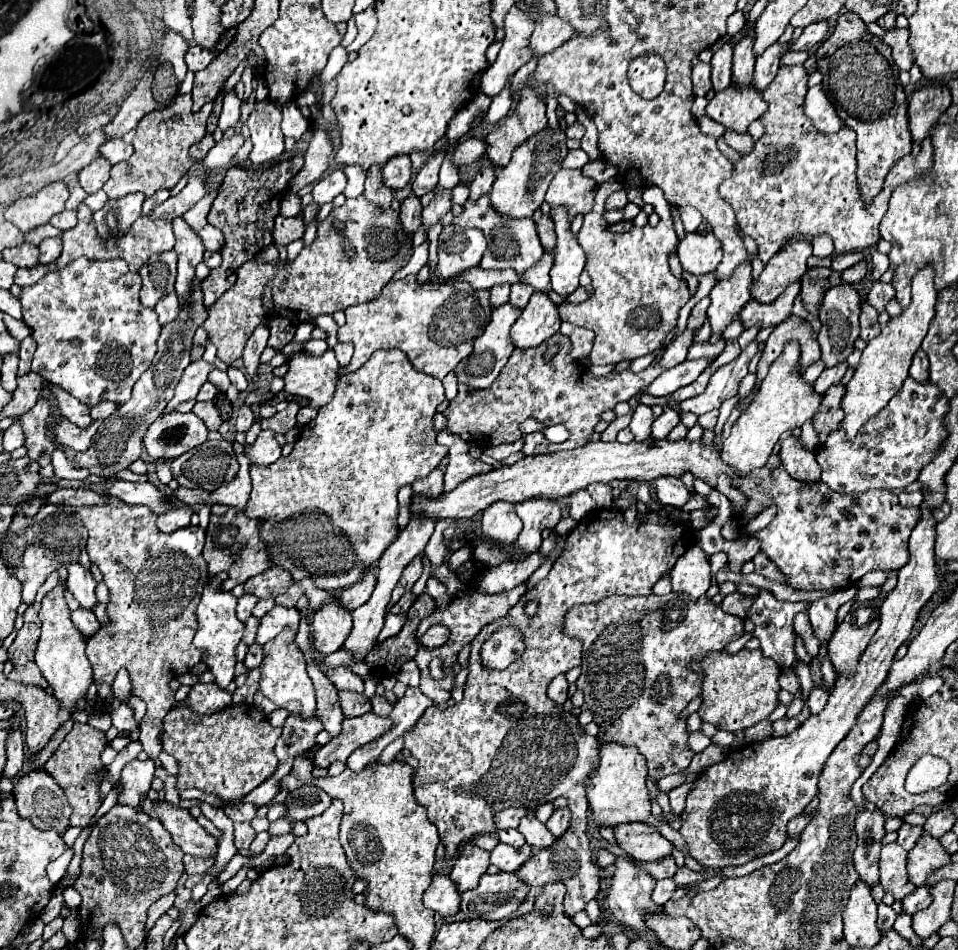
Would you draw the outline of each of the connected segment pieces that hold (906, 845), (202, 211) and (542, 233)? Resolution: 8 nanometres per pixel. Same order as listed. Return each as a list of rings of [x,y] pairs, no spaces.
[[[902,824],[902,828],[898,830],[898,844],[904,850],[912,850],[916,840],[922,836],[922,826],[910,826],[910,824]]]
[[[216,190],[208,192],[200,202],[194,204],[194,208],[190,208],[190,210],[184,214],[184,220],[186,220],[196,232],[200,232],[200,228],[208,224],[208,222],[206,222],[206,216],[208,216],[208,212],[210,212],[210,208],[212,208],[212,202],[214,202],[216,194],[218,194]]]
[[[538,208],[532,214],[532,220],[538,226],[538,236],[540,236],[540,242],[542,242],[544,250],[552,250],[554,244],[556,244],[556,234],[554,234],[554,222],[552,222],[552,218],[548,214],[542,214],[542,210]]]

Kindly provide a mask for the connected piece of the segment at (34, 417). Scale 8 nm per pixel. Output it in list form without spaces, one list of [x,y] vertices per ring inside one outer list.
[[[38,400],[36,406],[22,416],[22,428],[26,434],[24,446],[28,448],[28,458],[32,458],[40,466],[50,464],[50,456],[56,448],[54,440],[48,438],[50,436],[48,420],[50,420],[50,404],[46,400]]]

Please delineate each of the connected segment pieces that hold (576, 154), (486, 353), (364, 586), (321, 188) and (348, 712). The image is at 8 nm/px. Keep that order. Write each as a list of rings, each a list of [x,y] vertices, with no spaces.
[[[570,150],[562,162],[562,168],[582,168],[588,162],[588,154],[584,150]]]
[[[502,304],[502,306],[492,310],[492,320],[486,326],[484,334],[474,340],[474,352],[456,366],[456,374],[458,374],[460,384],[468,384],[474,388],[486,388],[498,378],[500,370],[504,368],[504,364],[508,362],[508,358],[514,350],[514,344],[510,338],[510,328],[520,318],[520,314],[522,314],[522,310],[512,306],[512,304]]]
[[[366,572],[360,582],[356,582],[356,584],[352,584],[352,586],[348,586],[348,588],[342,590],[342,596],[340,596],[342,606],[348,608],[350,612],[356,610],[364,602],[368,602],[374,586],[376,586],[376,576],[372,572]]]
[[[334,170],[330,176],[322,178],[314,190],[312,190],[312,196],[314,196],[314,202],[316,204],[326,204],[326,202],[332,202],[338,194],[342,194],[346,188],[346,176],[342,170]]]
[[[342,690],[338,696],[340,696],[340,704],[342,704],[342,714],[344,714],[346,718],[362,716],[362,714],[366,714],[366,712],[372,710],[370,700],[368,700],[364,694]]]

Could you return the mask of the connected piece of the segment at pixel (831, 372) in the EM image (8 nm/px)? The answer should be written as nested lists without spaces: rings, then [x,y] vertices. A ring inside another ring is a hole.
[[[844,360],[844,362],[838,362],[836,366],[826,368],[826,370],[820,374],[820,378],[814,382],[816,392],[818,392],[818,394],[824,394],[824,392],[826,392],[826,390],[828,390],[832,384],[840,382],[840,380],[842,380],[842,376],[846,374],[846,368],[848,368],[846,360]]]

